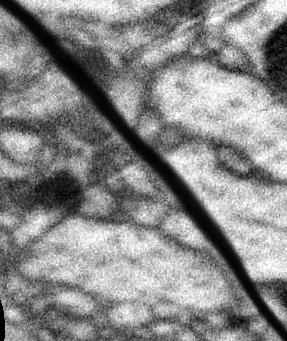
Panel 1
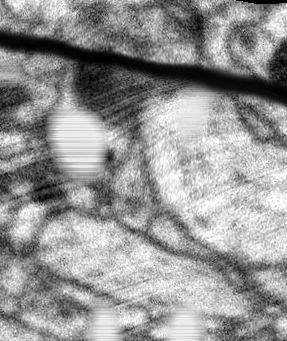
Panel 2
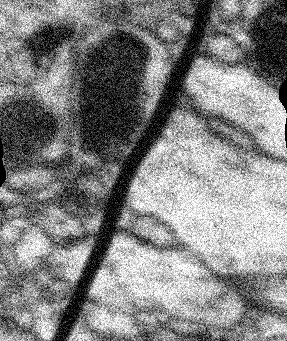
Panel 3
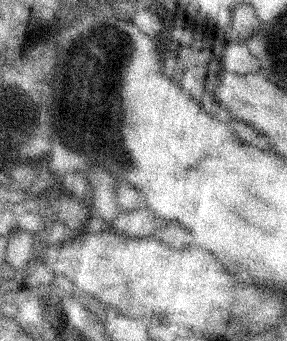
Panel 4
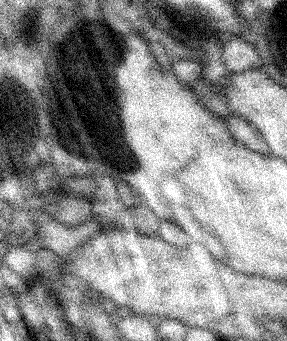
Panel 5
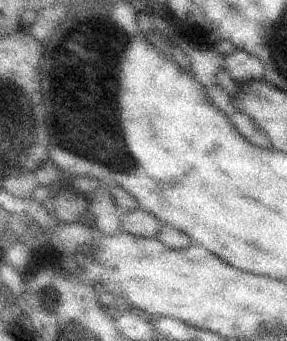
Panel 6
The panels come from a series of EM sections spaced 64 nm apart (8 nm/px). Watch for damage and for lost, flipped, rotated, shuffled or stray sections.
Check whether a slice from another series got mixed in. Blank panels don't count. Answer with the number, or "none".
none

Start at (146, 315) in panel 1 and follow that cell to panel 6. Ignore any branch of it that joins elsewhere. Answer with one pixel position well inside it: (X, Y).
(130, 324)

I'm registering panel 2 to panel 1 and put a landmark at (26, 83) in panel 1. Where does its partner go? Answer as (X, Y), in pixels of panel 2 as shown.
(10, 77)

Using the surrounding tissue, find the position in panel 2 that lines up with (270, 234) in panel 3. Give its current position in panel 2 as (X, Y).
(282, 220)

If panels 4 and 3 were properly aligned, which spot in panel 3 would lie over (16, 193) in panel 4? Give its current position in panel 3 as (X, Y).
(28, 198)

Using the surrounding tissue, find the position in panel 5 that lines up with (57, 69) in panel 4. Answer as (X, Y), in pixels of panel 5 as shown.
(56, 67)

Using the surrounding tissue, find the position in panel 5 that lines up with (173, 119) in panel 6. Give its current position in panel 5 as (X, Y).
(167, 118)

